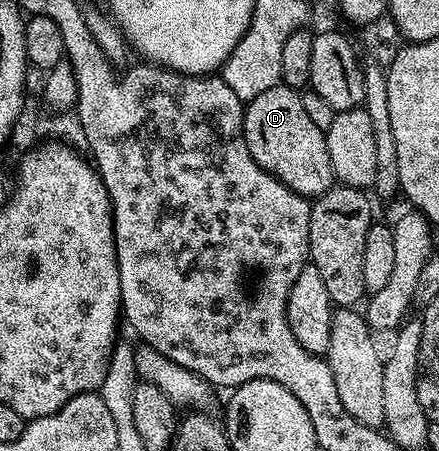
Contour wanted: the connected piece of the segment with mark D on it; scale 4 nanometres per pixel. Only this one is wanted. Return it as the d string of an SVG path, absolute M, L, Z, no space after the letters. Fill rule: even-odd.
M279 84L261 92L245 106L242 130L252 159L302 197L317 199L335 184L325 132L304 112L299 90Z

